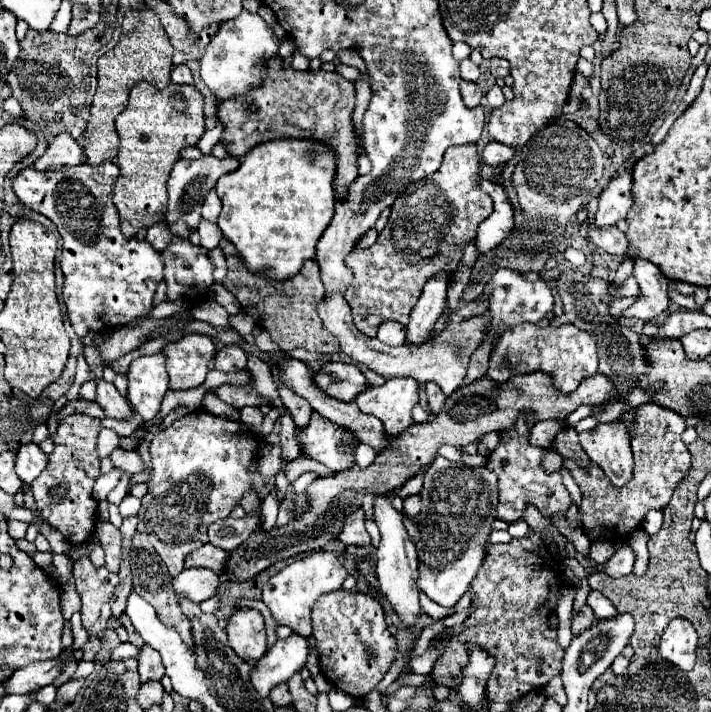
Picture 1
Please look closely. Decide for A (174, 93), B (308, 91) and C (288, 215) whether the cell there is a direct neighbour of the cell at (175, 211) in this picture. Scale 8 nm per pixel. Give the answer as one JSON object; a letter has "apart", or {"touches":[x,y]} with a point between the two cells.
{"A":{"touches":[166,189]},"B":{"touches":[234,157]},"C":{"touches":[226,174]}}

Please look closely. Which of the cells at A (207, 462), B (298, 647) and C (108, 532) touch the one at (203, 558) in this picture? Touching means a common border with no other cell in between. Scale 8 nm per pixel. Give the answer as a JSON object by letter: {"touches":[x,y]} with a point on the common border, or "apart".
{"A":{"touches":[192,552]},"B":"apart","C":"apart"}

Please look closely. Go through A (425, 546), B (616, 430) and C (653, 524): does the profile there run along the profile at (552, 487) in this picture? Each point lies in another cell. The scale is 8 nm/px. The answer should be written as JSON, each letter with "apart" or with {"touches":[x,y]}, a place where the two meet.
{"A":{"touches":[497,488]},"B":"apart","C":"apart"}

